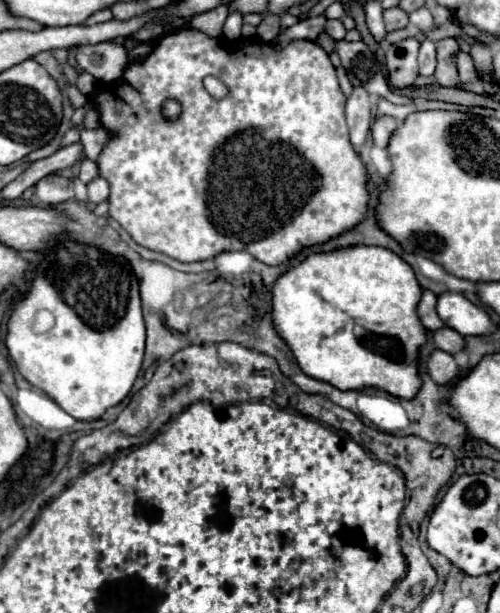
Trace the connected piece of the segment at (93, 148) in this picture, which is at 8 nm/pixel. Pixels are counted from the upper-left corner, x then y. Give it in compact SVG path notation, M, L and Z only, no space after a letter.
M80 129L80 143L84 147L84 155L88 159L98 159L102 147L104 147L104 141L108 141L108 133L104 129L94 129L94 131L88 131L88 129Z

